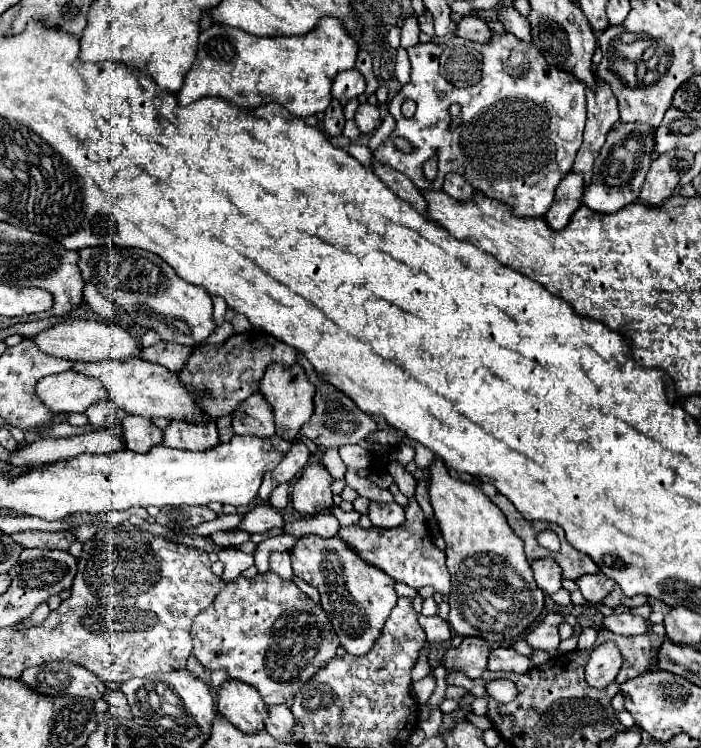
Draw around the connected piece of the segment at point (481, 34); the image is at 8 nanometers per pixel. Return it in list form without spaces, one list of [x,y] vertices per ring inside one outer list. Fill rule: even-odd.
[[[466,15],[458,23],[458,37],[476,41],[476,43],[486,43],[492,37],[492,29],[488,27],[486,21],[482,21],[478,15]]]

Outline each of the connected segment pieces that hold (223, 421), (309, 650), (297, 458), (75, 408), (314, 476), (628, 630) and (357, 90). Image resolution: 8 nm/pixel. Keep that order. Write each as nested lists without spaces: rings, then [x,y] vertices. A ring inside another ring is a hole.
[[[231,415],[220,417],[216,420],[221,442],[228,442],[235,434],[231,426]]]
[[[272,571],[256,575],[254,579],[238,577],[230,581],[212,605],[194,617],[190,633],[194,641],[192,657],[196,657],[208,671],[224,671],[230,679],[256,687],[266,705],[288,703],[298,689],[310,681],[322,665],[326,665],[326,661],[336,657],[336,649],[340,647],[338,635],[334,633],[324,609],[314,605],[314,601],[304,595],[294,581],[280,579]]]
[[[302,441],[292,443],[290,453],[286,453],[286,457],[282,459],[282,465],[278,465],[278,469],[266,473],[266,477],[264,477],[262,485],[260,485],[260,491],[258,491],[258,495],[262,497],[262,501],[268,501],[270,491],[276,485],[292,481],[306,467],[308,457],[310,457],[310,451],[308,451],[308,447]]]
[[[72,369],[40,379],[36,393],[54,413],[86,413],[86,409],[94,403],[110,401],[100,381],[82,373],[78,375]]]
[[[320,463],[308,465],[302,477],[292,487],[292,493],[290,493],[292,509],[302,517],[328,513],[332,507],[330,483],[332,483],[332,477]]]
[[[632,613],[612,614],[604,617],[602,627],[614,634],[635,636],[646,633],[646,621]]]
[[[350,69],[350,71],[342,71],[338,73],[338,77],[334,77],[332,83],[332,97],[336,101],[340,101],[340,105],[344,107],[350,99],[360,97],[366,91],[366,81],[362,77],[360,71]]]

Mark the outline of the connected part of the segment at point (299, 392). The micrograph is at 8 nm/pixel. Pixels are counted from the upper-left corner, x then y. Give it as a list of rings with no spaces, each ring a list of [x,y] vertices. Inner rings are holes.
[[[274,363],[266,369],[260,391],[266,397],[266,401],[274,407],[274,421],[276,421],[276,435],[282,435],[286,441],[294,441],[300,433],[302,425],[308,421],[308,417],[314,411],[314,385],[310,385],[304,369],[300,365],[280,365]]]

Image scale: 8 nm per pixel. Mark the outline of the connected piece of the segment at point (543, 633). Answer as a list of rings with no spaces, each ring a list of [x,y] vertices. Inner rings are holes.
[[[548,613],[528,635],[526,641],[532,649],[544,649],[550,653],[550,657],[558,655],[558,643],[560,643],[560,635],[558,635],[558,625],[562,623],[562,615],[558,613]]]

